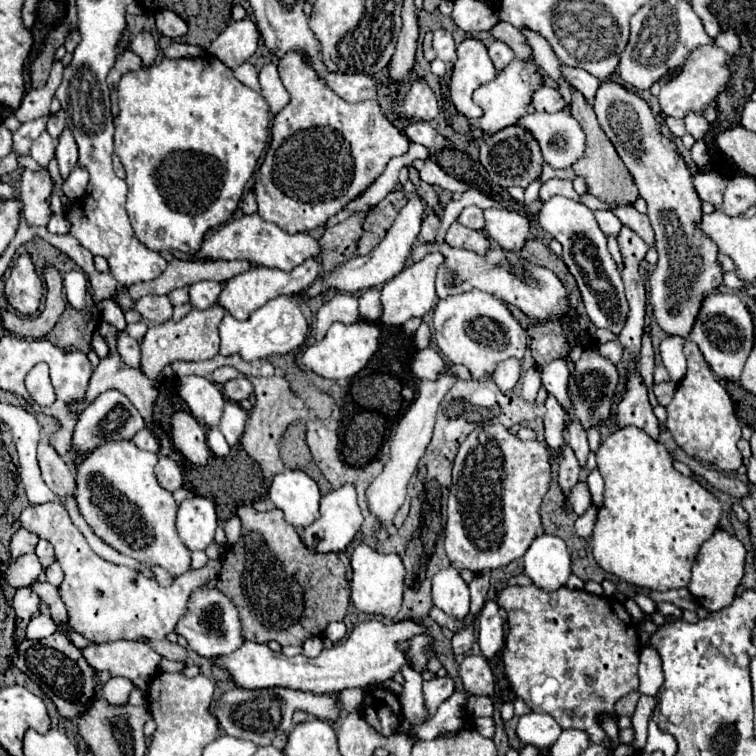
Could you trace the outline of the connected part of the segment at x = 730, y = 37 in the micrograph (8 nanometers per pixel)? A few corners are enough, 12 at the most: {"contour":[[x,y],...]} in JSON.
{"contour":[[732,28],[720,32],[716,44],[736,54],[740,50],[740,32]]}

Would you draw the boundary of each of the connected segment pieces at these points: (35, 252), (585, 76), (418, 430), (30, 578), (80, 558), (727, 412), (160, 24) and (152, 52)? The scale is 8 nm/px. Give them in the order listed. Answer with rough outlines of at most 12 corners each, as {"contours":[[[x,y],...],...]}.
{"contours":[[[42,238],[30,240],[26,252],[34,264],[52,264],[62,274],[80,270],[66,254]],[[560,66],[562,78],[592,104],[600,80],[582,68]],[[450,370],[420,380],[420,394],[398,422],[390,462],[366,496],[390,522],[424,456],[436,410],[458,380]],[[24,554],[6,568],[14,588],[38,580],[42,564],[36,554]],[[60,502],[20,512],[64,570],[70,626],[90,642],[168,642],[190,594],[220,574],[208,560],[168,588],[102,560]],[[694,342],[666,406],[688,456],[742,466],[734,404]],[[170,10],[156,12],[156,30],[168,38],[186,34],[186,22]],[[150,32],[138,34],[130,50],[148,68],[158,56],[158,46]]]}

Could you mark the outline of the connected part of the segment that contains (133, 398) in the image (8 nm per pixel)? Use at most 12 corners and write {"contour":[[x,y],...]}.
{"contour":[[108,354],[92,372],[82,412],[106,390],[120,390],[152,428],[158,382]]}

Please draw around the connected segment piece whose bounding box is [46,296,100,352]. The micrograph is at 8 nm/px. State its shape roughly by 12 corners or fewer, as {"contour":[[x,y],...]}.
{"contour":[[70,304],[46,338],[66,352],[90,352],[100,310]]}

